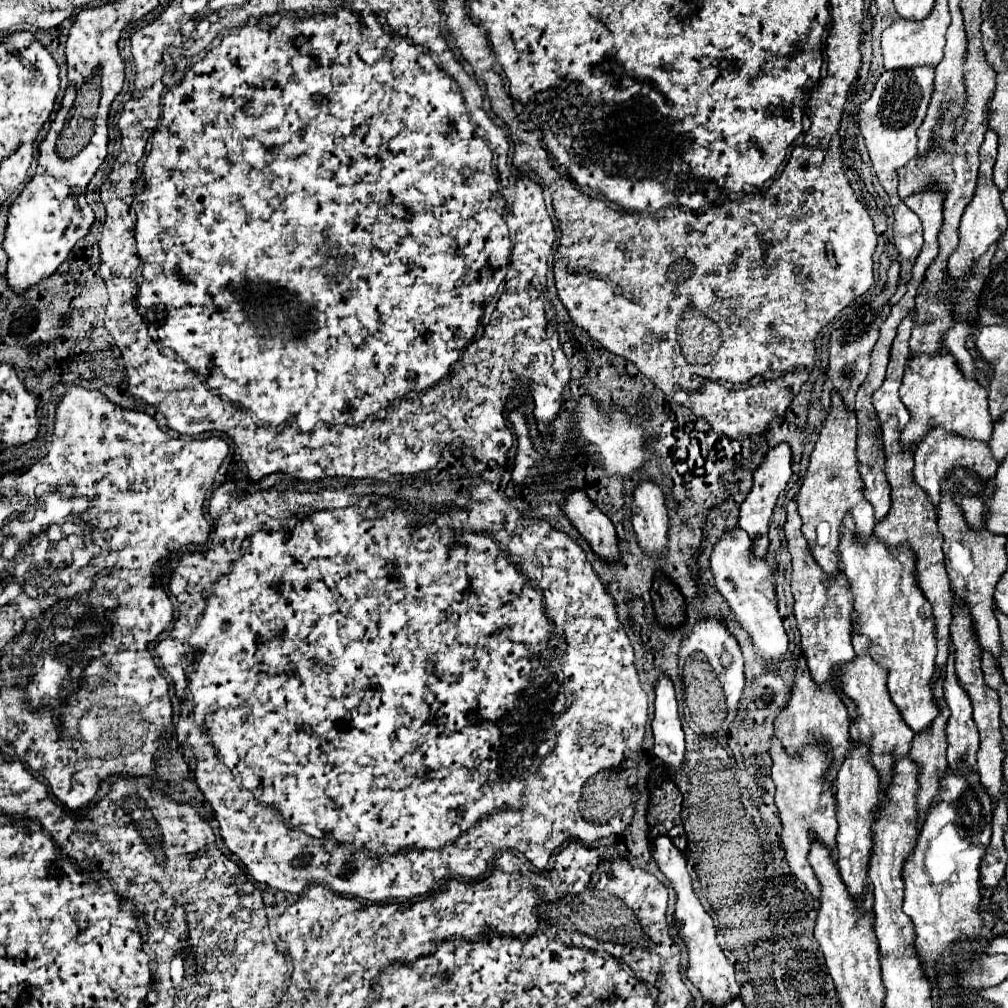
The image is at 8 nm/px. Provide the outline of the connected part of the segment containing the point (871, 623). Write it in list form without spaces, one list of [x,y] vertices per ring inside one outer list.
[[[845,519],[841,529],[841,543],[839,543],[839,565],[849,581],[849,591],[853,595],[853,617],[851,617],[851,635],[865,635],[869,637],[869,655],[877,661],[879,667],[887,669],[887,689],[891,701],[897,705],[903,721],[913,733],[923,733],[931,727],[933,719],[939,715],[939,709],[931,703],[931,687],[929,679],[935,669],[935,655],[937,655],[937,641],[933,635],[933,617],[931,617],[931,603],[923,597],[915,583],[915,555],[907,547],[885,547],[875,537],[867,543],[859,543],[853,533],[853,519]]]

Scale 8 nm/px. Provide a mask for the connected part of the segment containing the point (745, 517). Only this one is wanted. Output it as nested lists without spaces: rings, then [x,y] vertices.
[[[781,443],[781,445],[777,445],[775,449],[771,449],[765,455],[763,463],[755,471],[753,489],[747,495],[747,499],[743,501],[743,505],[741,505],[739,527],[743,531],[747,531],[747,535],[753,541],[753,557],[765,557],[767,555],[767,545],[769,545],[767,529],[769,529],[769,521],[771,521],[771,515],[773,515],[773,507],[777,503],[777,497],[785,489],[789,477],[791,477],[791,451],[789,451],[789,445],[787,443]]]

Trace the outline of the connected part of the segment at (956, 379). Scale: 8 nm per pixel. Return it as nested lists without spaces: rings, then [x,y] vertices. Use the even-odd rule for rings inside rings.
[[[943,351],[941,355],[917,355],[915,359],[911,359],[905,369],[899,395],[903,405],[911,413],[909,427],[905,427],[899,437],[905,451],[913,453],[931,429],[943,429],[963,439],[977,439],[981,443],[989,443],[993,423],[987,411],[987,391],[975,379],[965,379],[961,375],[949,353]]]

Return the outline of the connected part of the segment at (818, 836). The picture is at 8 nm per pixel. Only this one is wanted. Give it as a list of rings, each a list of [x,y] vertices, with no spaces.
[[[773,737],[771,749],[773,757],[773,767],[771,767],[771,777],[775,781],[777,793],[775,793],[775,805],[779,809],[779,817],[783,823],[783,849],[785,849],[785,859],[791,867],[791,873],[809,889],[815,901],[821,897],[821,887],[817,883],[817,877],[813,875],[813,869],[807,861],[807,855],[811,851],[813,843],[825,845],[829,851],[835,849],[835,833],[837,833],[837,817],[835,817],[835,797],[829,791],[829,787],[823,783],[823,775],[829,767],[829,753],[821,745],[809,745],[801,757],[789,757],[783,751],[783,745]]]

